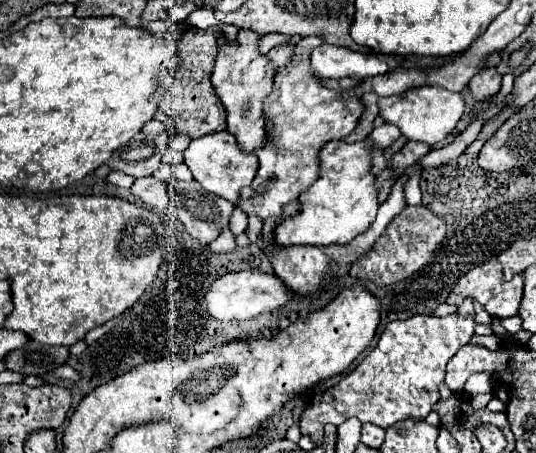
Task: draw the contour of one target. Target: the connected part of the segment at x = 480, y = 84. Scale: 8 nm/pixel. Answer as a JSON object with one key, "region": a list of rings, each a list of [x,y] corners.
{"region":[[[486,69],[474,75],[468,83],[468,89],[476,101],[482,101],[486,97],[494,97],[500,91],[502,75],[496,69]]]}

